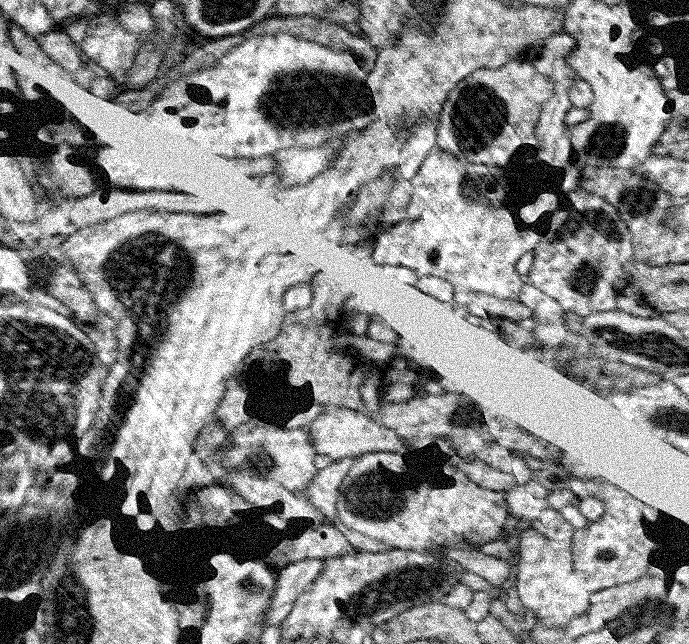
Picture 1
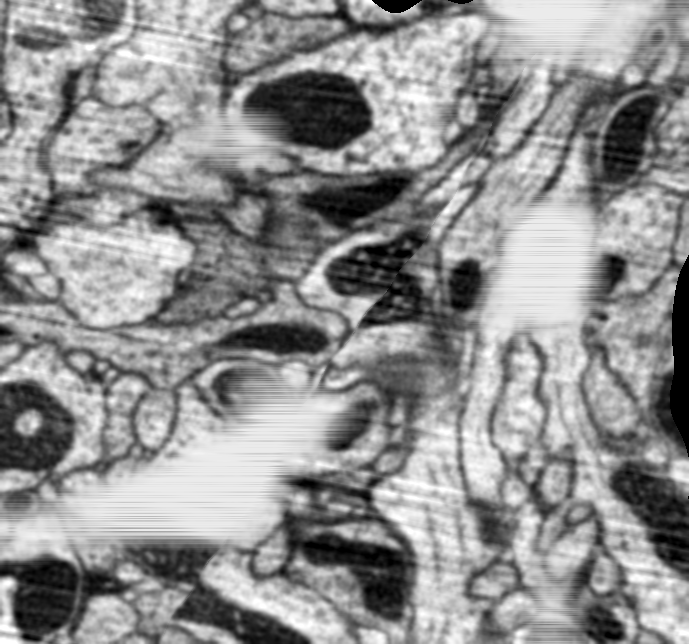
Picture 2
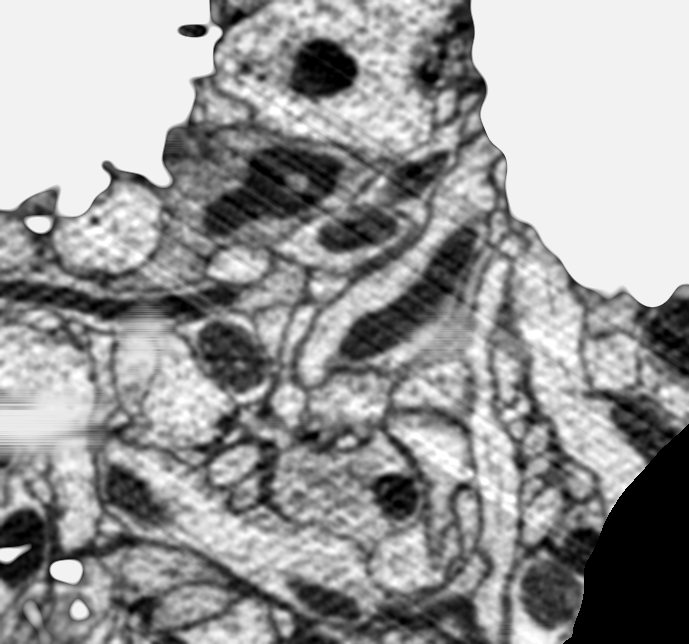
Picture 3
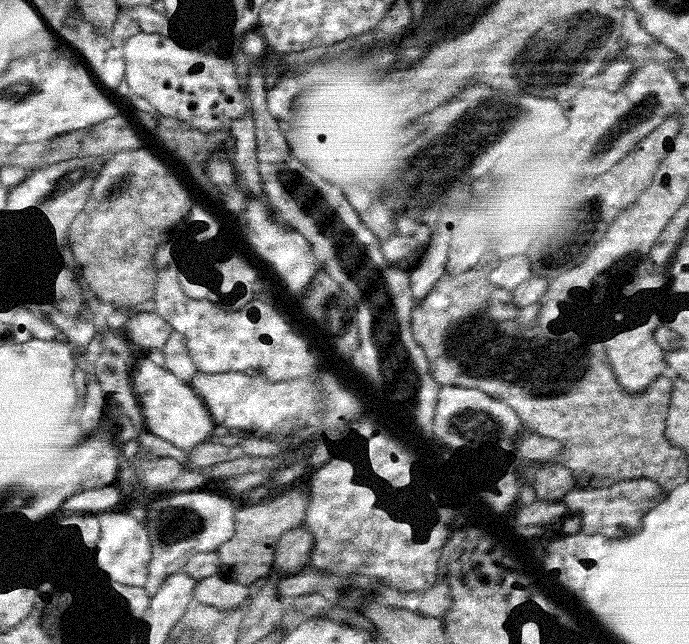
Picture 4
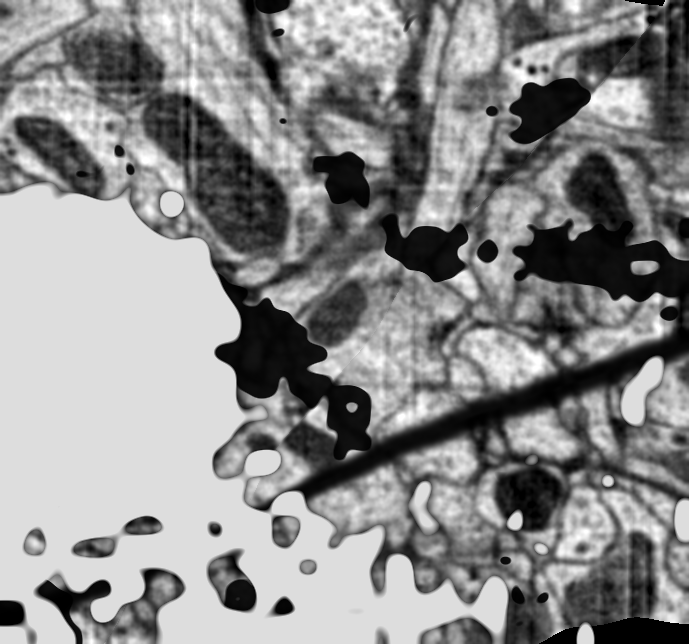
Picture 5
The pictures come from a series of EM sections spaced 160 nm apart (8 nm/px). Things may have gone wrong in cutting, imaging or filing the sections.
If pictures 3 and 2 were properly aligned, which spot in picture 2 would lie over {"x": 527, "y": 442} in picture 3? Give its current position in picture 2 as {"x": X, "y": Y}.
{"x": 528, "y": 513}

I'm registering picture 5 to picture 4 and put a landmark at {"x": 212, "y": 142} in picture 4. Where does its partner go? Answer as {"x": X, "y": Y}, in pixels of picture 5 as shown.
{"x": 450, "y": 150}

